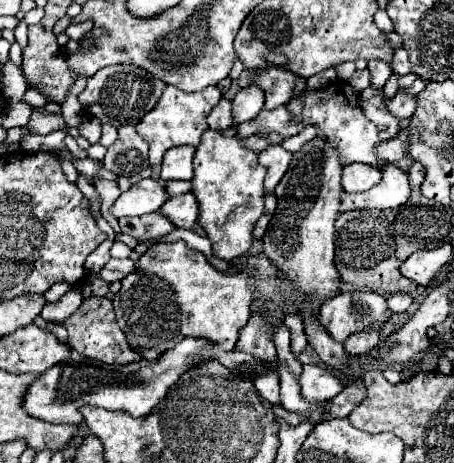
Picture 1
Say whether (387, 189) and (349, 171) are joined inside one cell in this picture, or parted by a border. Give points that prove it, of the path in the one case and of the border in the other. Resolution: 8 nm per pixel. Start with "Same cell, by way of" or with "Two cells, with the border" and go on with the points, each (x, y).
Two cells, with the border (343, 190), (348, 193), (362, 193), (371, 190), (376, 184), (379, 184), (382, 181), (381, 166)

